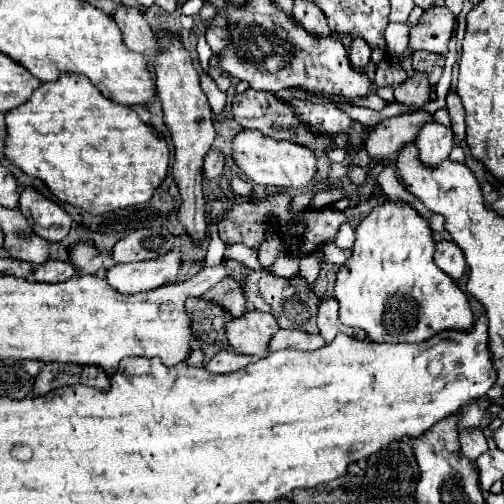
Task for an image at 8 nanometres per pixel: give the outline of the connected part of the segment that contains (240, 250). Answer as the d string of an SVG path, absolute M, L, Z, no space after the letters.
M232 244L232 246L226 246L224 250L224 260L236 260L248 268L262 268L260 262L258 262L258 256L256 256L256 250L248 250L248 246L240 246L240 244Z

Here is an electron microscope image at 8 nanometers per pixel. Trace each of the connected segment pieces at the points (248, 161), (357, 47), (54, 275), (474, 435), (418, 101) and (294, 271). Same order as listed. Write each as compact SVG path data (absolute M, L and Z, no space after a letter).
M242 130L232 140L232 158L248 180L256 184L282 186L282 188L304 188L316 176L316 156L310 148L296 142L278 142L260 134L258 130Z
M356 38L352 40L352 48L350 48L350 64L356 68L356 70L366 70L366 66L370 64L370 48L368 44L362 40L362 38Z
M48 260L40 266L34 268L34 274L32 274L32 280L36 282L64 282L68 278L72 278L76 274L74 266L70 262L60 262L60 260Z
M464 428L460 430L460 444L462 444L462 450L464 450L464 456L470 458L472 462L484 454L488 450L488 442L486 442L486 436L482 434L480 428Z
M414 72L404 86L398 86L394 90L394 98L398 104L410 108L410 112L420 110L424 104L430 102L430 86L424 72Z
M282 254L272 266L272 274L284 276L284 278L298 276L298 258L284 258L284 254Z

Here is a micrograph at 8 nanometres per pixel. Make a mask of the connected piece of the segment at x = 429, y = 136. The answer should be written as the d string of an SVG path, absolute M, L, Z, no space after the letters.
M430 122L428 126L422 126L418 138L416 138L416 148L418 148L418 158L424 166L434 168L440 162L444 162L448 158L448 154L452 152L452 142L454 134L450 128L438 124L438 122Z

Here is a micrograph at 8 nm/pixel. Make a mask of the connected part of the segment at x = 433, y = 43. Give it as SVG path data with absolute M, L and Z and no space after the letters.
M434 6L428 14L422 14L418 26L410 28L410 48L428 50L446 56L448 42L456 30L456 16L446 6Z

